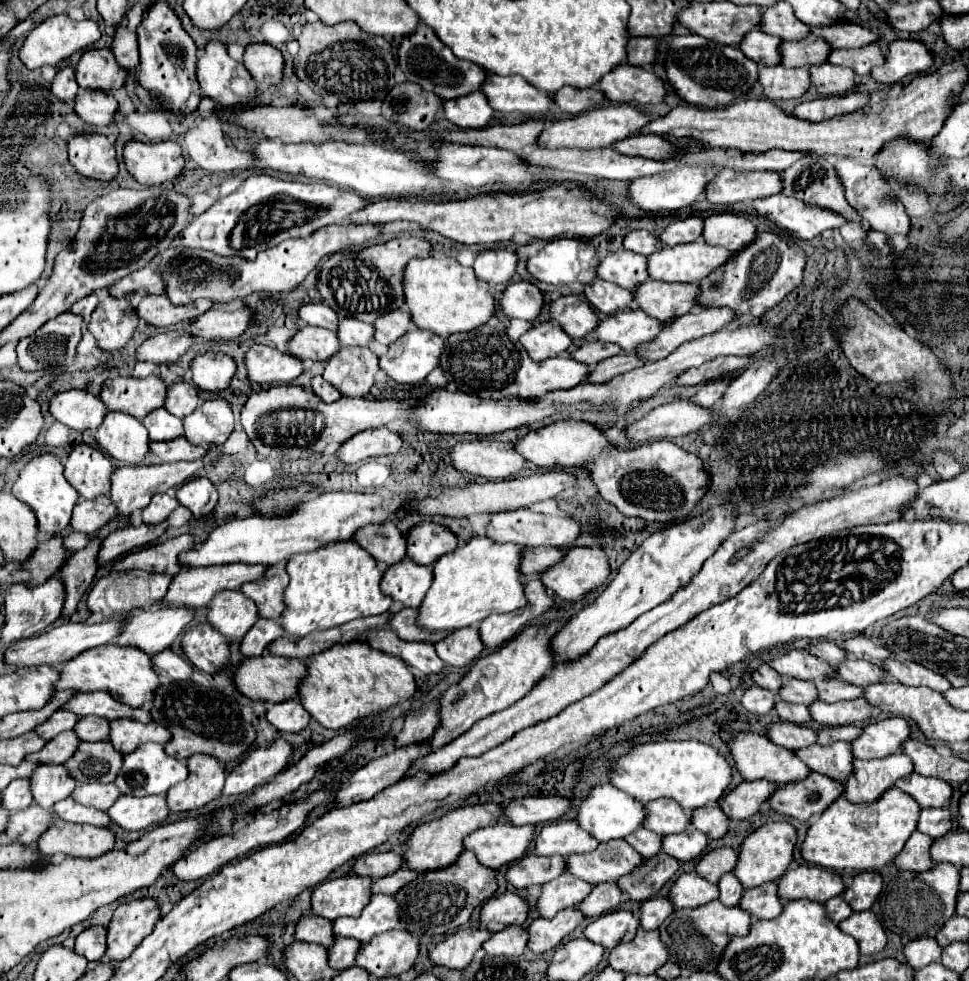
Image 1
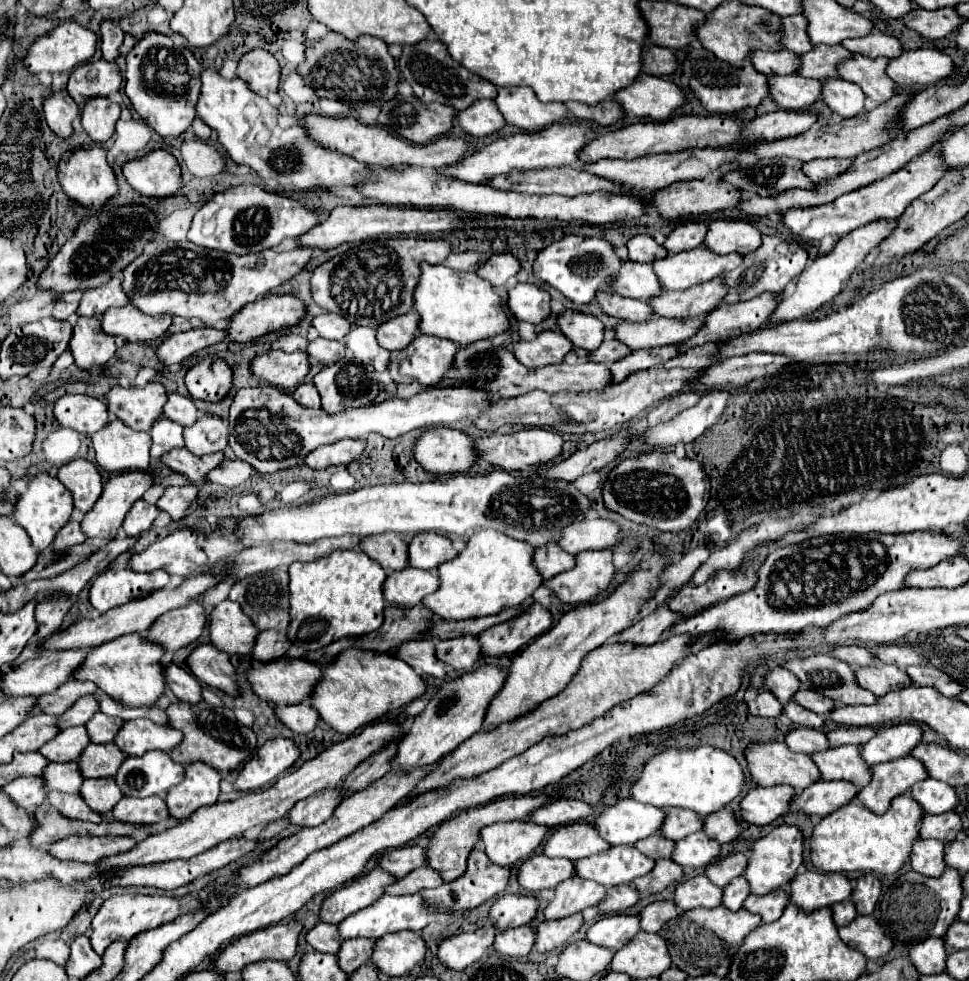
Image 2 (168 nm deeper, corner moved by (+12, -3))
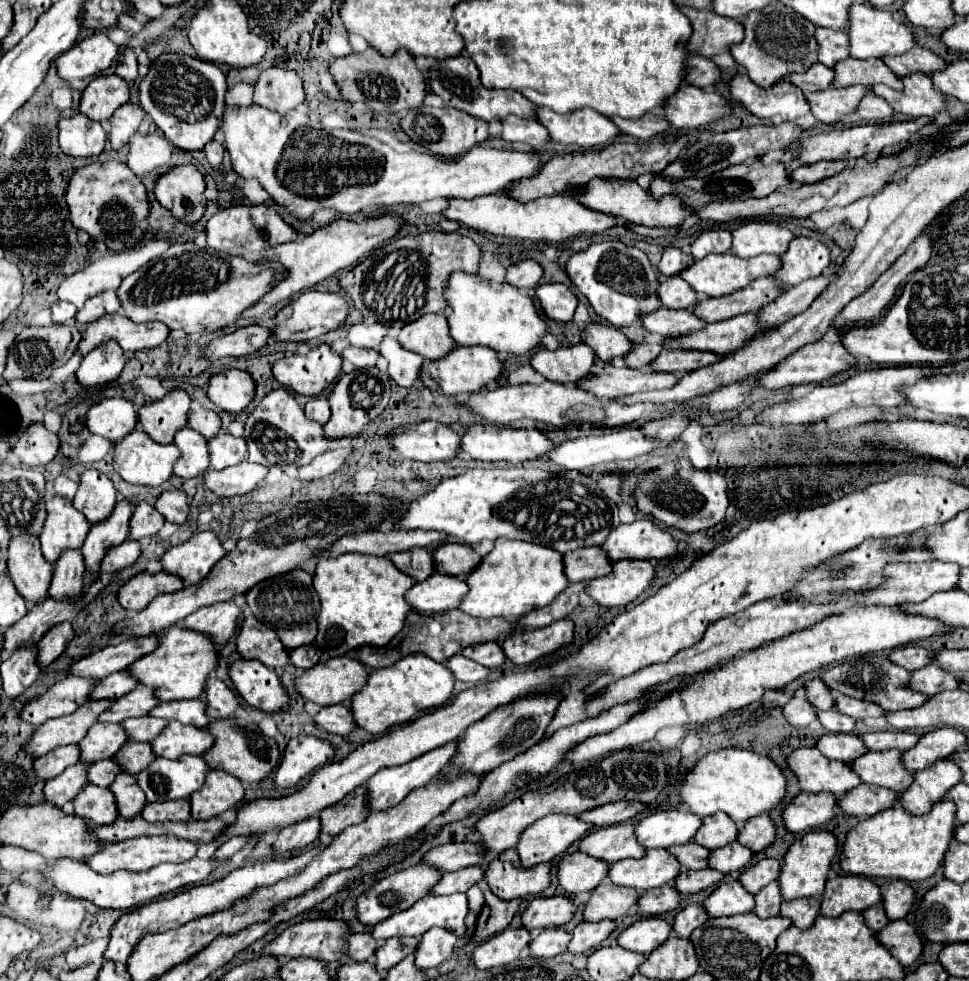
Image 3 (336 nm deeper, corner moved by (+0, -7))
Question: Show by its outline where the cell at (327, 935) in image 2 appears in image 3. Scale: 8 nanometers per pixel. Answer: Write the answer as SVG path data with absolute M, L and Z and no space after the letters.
M352 933L348 939L348 955L354 961L368 961L376 953L376 939L368 933Z

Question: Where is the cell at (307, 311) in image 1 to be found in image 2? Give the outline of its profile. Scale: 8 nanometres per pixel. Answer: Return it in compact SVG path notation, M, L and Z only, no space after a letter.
M322 313L322 315L316 315L312 319L312 329L324 339L342 341L348 327L350 327L348 321L344 317L340 317L340 315L334 315L334 313Z

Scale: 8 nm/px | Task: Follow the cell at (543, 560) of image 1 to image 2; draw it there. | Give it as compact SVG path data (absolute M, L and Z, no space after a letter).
M556 543L534 547L534 565L542 579L552 579L554 575L574 567L574 555L566 555Z

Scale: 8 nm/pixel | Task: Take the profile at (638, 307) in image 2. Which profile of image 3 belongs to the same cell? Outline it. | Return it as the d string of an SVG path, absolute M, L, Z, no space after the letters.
M664 309L654 311L650 315L642 317L642 325L650 333L658 333L662 337L680 337L692 331L700 331L706 327L706 321L702 321L692 311L678 311L678 309Z

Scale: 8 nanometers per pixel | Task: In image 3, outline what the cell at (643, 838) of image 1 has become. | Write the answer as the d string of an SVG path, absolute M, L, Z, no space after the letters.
M686 843L682 847L668 847L672 855L678 857L682 867L686 869L706 869L708 867L708 857L710 849L698 845L698 843Z

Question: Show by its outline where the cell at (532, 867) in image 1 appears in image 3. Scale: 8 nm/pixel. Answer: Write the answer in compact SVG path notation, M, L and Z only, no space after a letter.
M572 853L560 861L558 881L572 895L592 891L608 879L608 867L610 865L604 859L594 859L586 853Z

